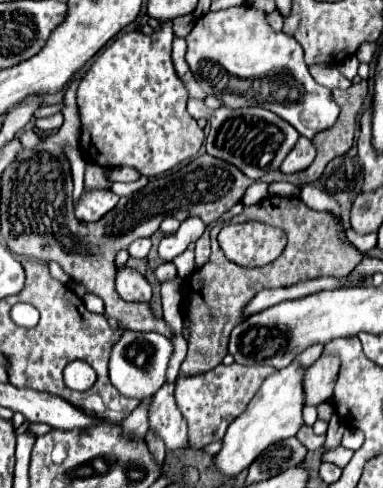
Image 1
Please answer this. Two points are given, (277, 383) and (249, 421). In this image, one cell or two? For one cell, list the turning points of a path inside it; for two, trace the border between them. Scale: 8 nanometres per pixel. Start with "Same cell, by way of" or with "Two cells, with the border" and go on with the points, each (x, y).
Same cell, by way of (269, 395)

